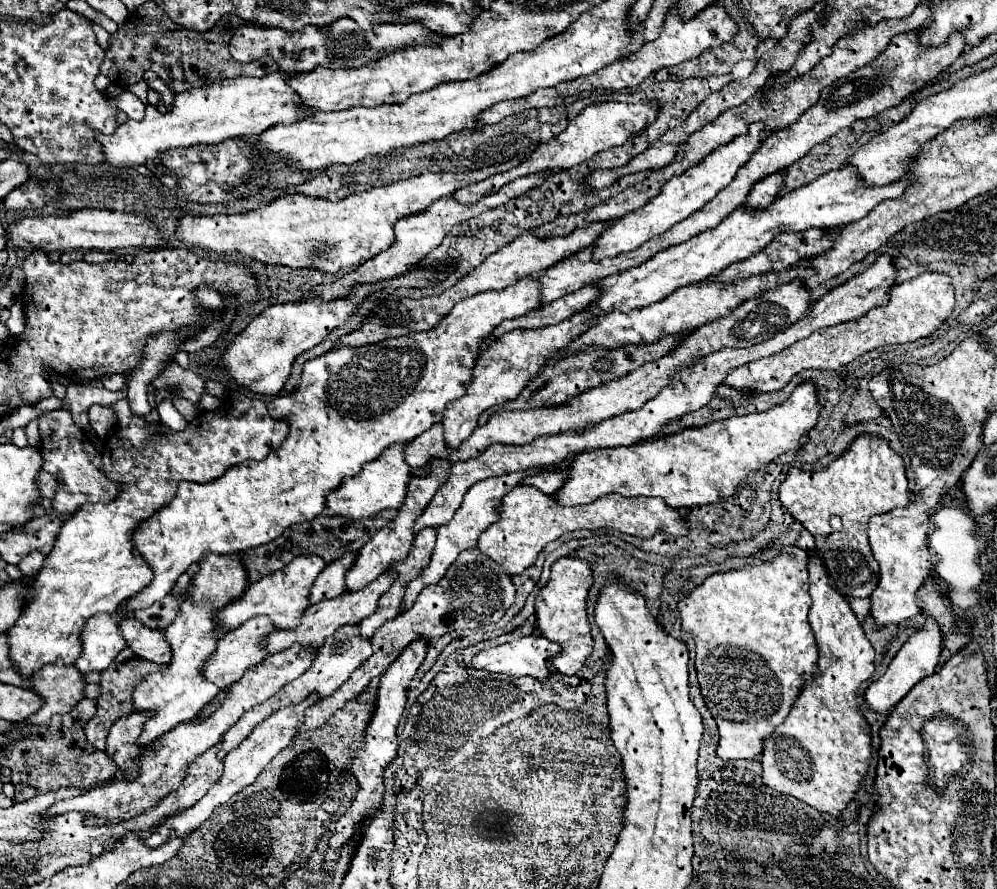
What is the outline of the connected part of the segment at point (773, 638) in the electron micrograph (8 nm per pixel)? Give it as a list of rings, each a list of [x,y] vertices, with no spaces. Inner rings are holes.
[[[787,547],[779,557],[775,557],[771,563],[759,563],[753,567],[745,567],[739,571],[729,571],[729,573],[715,573],[709,579],[705,579],[699,589],[695,589],[683,603],[679,603],[679,615],[681,615],[681,627],[683,631],[691,633],[695,639],[695,671],[701,687],[701,695],[705,699],[705,705],[709,707],[713,719],[717,721],[719,727],[719,747],[717,755],[721,759],[757,759],[763,753],[763,743],[773,735],[777,725],[781,725],[791,711],[795,699],[799,697],[801,689],[807,685],[807,679],[811,679],[817,671],[817,643],[813,639],[811,625],[807,621],[807,613],[811,607],[811,597],[809,597],[809,575],[807,575],[807,561],[809,553],[799,549],[799,547]]]

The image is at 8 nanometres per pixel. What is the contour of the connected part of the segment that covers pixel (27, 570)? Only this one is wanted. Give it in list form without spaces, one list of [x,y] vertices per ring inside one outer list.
[[[33,551],[33,553],[29,553],[25,559],[21,559],[21,563],[19,563],[17,567],[21,569],[23,575],[31,577],[33,573],[37,573],[37,571],[43,567],[43,563],[45,563],[45,555],[43,555],[41,551]]]

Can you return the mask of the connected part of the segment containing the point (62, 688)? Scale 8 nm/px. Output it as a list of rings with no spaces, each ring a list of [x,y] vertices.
[[[57,661],[57,663],[51,663],[51,665],[35,671],[35,675],[31,679],[33,679],[35,693],[41,695],[45,703],[43,703],[41,711],[37,711],[35,715],[31,715],[31,719],[25,721],[25,725],[49,723],[55,713],[69,713],[85,697],[85,675],[75,665],[65,665],[63,661],[61,663]]]

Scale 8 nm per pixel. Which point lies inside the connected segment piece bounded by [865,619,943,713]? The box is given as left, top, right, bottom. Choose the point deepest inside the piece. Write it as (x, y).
(917, 659)

